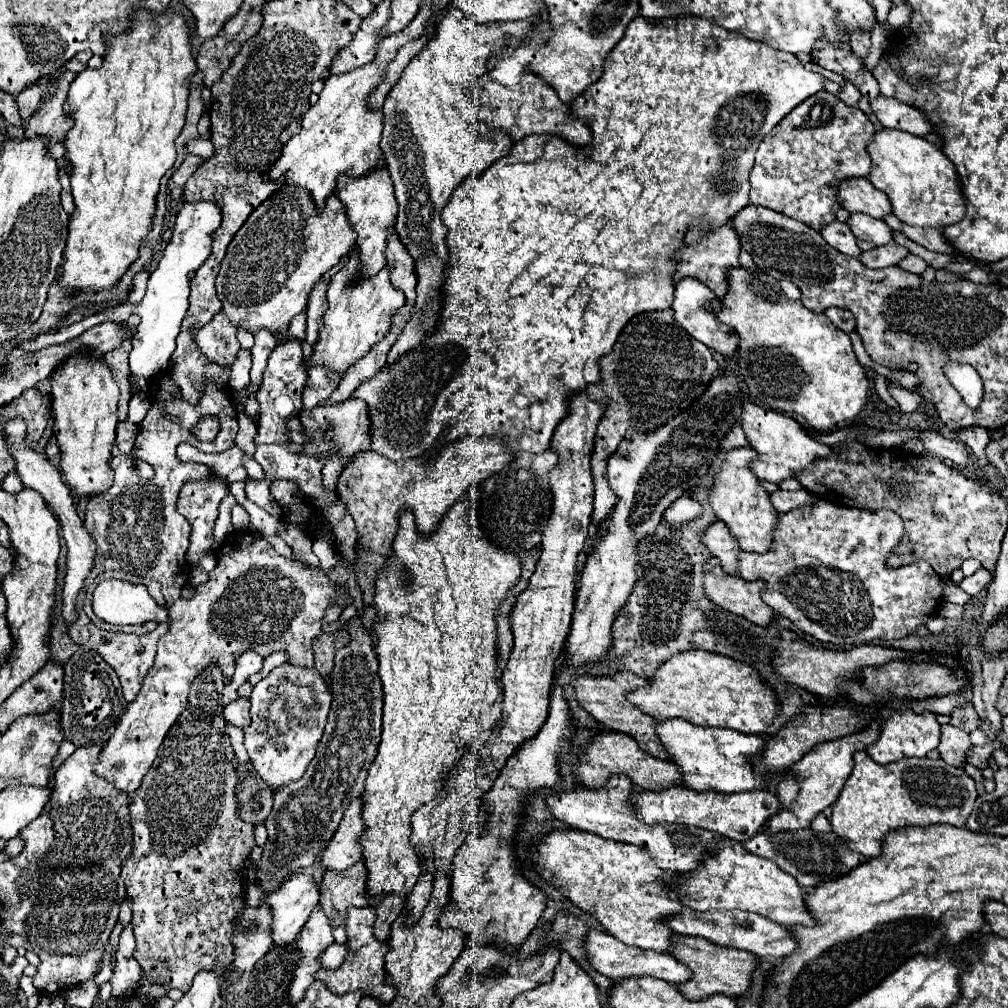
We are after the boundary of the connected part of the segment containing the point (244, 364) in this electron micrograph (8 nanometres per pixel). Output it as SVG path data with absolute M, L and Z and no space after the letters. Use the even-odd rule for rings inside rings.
M241 350L235 364L231 366L231 388L241 390L245 384L249 384L249 370L251 370L251 354L247 350Z

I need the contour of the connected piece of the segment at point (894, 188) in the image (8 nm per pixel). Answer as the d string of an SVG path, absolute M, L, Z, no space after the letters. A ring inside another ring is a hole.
M879 130L875 132L873 140L867 144L867 152L871 156L871 172L869 172L869 182L877 186L881 192L887 194L893 214L903 222L911 226L921 226L921 228L945 228L955 222L959 222L965 216L965 200L961 194L959 186L959 176L953 166L953 162L947 160L947 156L941 152L939 146L927 142L925 138L913 136L909 132L901 130Z

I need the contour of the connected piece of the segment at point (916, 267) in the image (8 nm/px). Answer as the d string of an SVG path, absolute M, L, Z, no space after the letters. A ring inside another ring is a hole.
M913 254L905 256L905 258L899 262L899 266L905 268L905 270L909 270L909 272L913 272L913 274L921 274L921 272L927 268L925 260L919 258L919 256L913 256Z

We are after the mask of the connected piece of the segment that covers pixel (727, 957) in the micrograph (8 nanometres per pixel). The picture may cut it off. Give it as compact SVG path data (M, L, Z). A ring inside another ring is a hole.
M681 934L673 936L673 948L669 948L669 954L673 954L681 964L685 964L693 972L691 980L677 986L679 992L691 1000L701 1000L713 994L725 994L725 996L737 998L749 988L751 974L757 968L757 958L749 952L719 948L703 938L691 938L691 936L681 936Z

